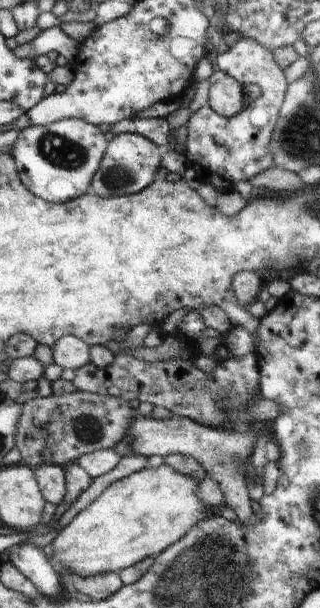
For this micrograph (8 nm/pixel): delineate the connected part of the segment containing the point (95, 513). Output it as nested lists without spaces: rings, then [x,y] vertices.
[[[165,464],[158,468],[141,469],[131,476],[112,482],[86,509],[78,506],[69,514],[67,526],[47,540],[58,552],[59,562],[55,566],[60,573],[79,573],[92,577],[120,571],[148,556],[159,556],[168,546],[209,517],[209,506],[199,496],[199,483],[195,477],[173,470]]]

